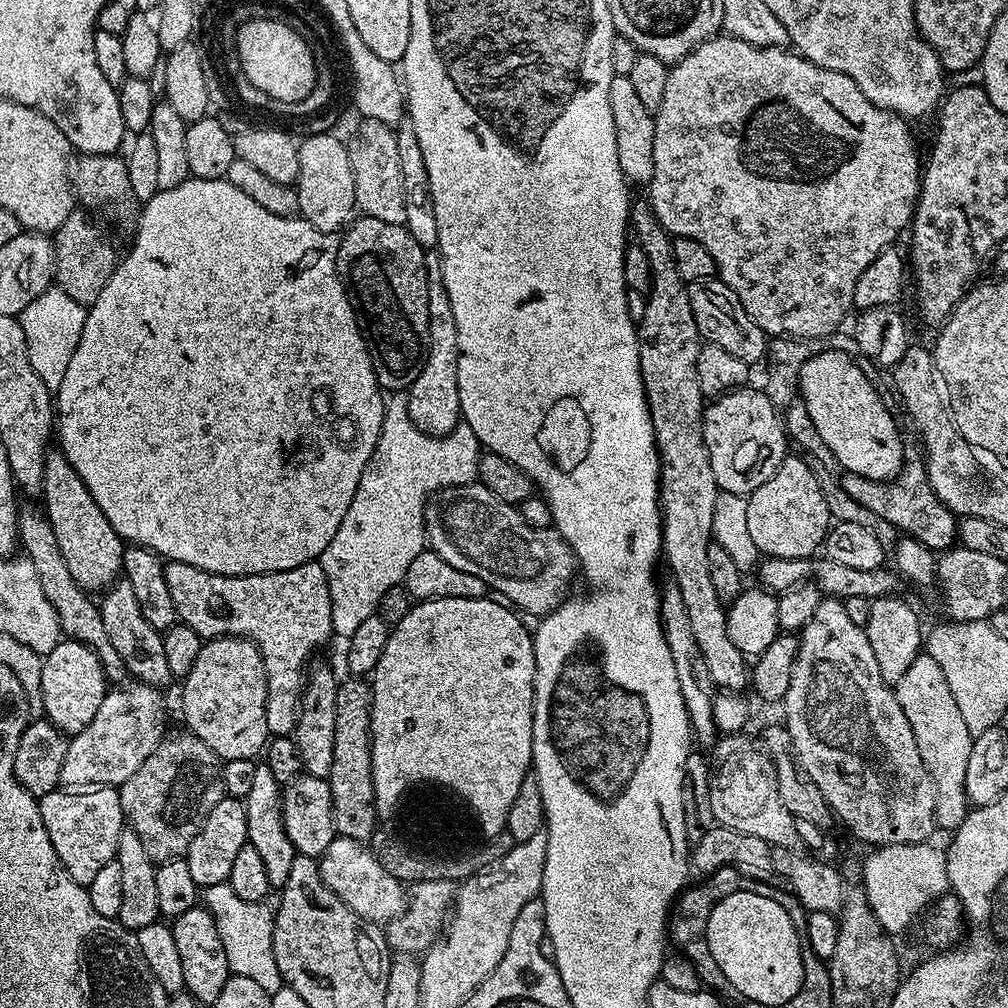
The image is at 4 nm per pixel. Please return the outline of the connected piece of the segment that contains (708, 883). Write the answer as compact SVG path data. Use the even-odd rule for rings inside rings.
M735 865L730 867L720 867L716 872L707 875L704 882L691 888L687 887L677 900L673 903L669 915L669 933L674 934L681 950L681 953L688 956L695 964L695 969L698 970L701 983L711 991L721 994L721 997L728 1002L739 999L739 992L727 978L726 974L719 969L718 962L715 961L714 956L710 951L709 943L706 941L706 925L709 922L710 912L718 902L724 898L729 897L732 893L750 892L761 894L762 897L773 898L778 902L786 914L790 916L790 920L794 922L794 928L797 931L800 928L800 920L808 920L808 910L801 904L801 900L794 895L791 889L779 886L780 888L762 880L756 880L745 874L741 869ZM788 900L792 900L792 904L796 904L796 912L792 912L792 908L788 908Z

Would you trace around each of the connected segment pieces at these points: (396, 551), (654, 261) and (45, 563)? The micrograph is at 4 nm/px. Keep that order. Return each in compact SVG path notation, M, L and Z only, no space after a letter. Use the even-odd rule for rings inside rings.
M392 394L387 397L382 430L362 470L362 478L358 478L358 490L354 490L354 498L338 530L334 530L334 538L330 538L326 550L320 555L318 561L326 574L332 607L332 630L337 637L352 636L365 618L377 615L382 596L391 587L403 585L406 570L410 570L410 562L414 562L414 558L418 558L418 554L426 548L425 504L442 488L473 483L477 479L476 471L481 455L481 442L468 424L463 422L457 424L456 428L450 430L445 436L431 436L418 430L418 426L414 426L408 413L407 395Z
M647 203L633 207L630 212L630 228L634 233L635 243L646 250L646 258L650 258L652 271L652 287L646 293L646 314L638 321L640 337L640 373L644 383L646 402L650 410L650 418L654 426L656 452L660 455L660 531L662 533L662 556L668 559L668 568L672 571L671 579L682 590L682 602L686 605L686 614L690 618L694 638L698 641L698 650L702 650L702 658L706 658L706 670L710 670L710 678L717 689L743 693L750 684L750 664L734 646L734 638L728 633L728 613L725 601L718 598L718 590L710 579L710 566L706 566L708 545L713 543L712 527L714 526L714 502L717 487L714 482L714 469L710 466L710 454L706 450L704 437L704 410L706 398L698 382L698 350L702 337L694 322L694 314L690 310L688 284L678 274L678 266L674 262L672 249L673 237L658 222Z
M36 502L24 503L21 503L16 509L18 544L23 555L27 556L29 562L34 566L34 571L38 574L38 582L42 582L42 590L45 591L46 598L50 598L58 614L61 633L69 640L77 640L90 646L90 650L98 654L104 667L104 674L109 681L123 681L126 676L124 663L122 658L118 658L118 650L110 646L110 638L106 635L106 625L102 622L99 603L83 588L80 588L78 582L74 582L70 569L66 567L66 562L62 559L62 550L54 538L52 523L48 520L43 507Z

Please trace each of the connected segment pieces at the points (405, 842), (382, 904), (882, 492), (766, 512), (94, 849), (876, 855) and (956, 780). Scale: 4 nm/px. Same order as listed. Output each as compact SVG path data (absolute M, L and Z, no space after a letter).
M438 598L437 600L421 600L413 603L409 612L397 624L391 625L386 650L382 650L382 658L378 658L378 666L370 673L372 686L372 709L370 710L370 738L372 739L372 781L374 782L374 802L376 803L376 829L372 840L378 842L385 840L396 848L404 851L404 856L412 864L437 864L440 868L456 868L459 864L468 864L479 856L484 856L500 839L505 839L508 826L508 815L510 805L518 794L518 786L522 786L522 778L530 774L532 766L532 703L536 697L536 659L534 658L534 646L532 645L533 633L522 626L520 616L507 603L499 599L488 600L489 598Z
M336 835L326 846L326 850L318 858L320 877L358 914L363 920L371 924L387 925L401 911L406 900L406 888L400 885L400 880L392 872L384 869L384 864L361 841L354 838Z
M916 434L902 435L904 447L904 464L895 480L871 480L862 478L862 474L844 472L839 477L842 490L854 498L862 506L874 510L878 518L886 518L896 527L897 533L913 536L918 542L922 542L933 552L943 554L953 547L958 540L958 517L951 512L945 504L934 494L934 486L930 486L930 474L928 462L924 455L924 445Z
M785 455L778 470L774 470L774 474L747 497L746 523L750 538L754 538L754 546L758 546L765 557L806 560L815 557L823 545L830 517L828 503L818 488L817 479L810 474L804 458L792 455Z
M92 786L87 790L57 790L39 797L42 822L62 866L74 882L94 882L102 866L113 863L118 850L119 834L126 828L120 793L112 786Z
M925 842L923 844L881 845L862 862L861 883L869 904L885 931L896 936L934 900L951 891L948 853Z
M926 654L916 656L914 662L910 662L906 674L902 674L902 678L895 684L894 691L898 706L902 706L902 714L906 714L906 722L910 722L910 730L914 730L918 754L922 754L922 762L936 787L936 823L941 829L955 830L970 811L966 768L970 763L974 737L966 726L966 718L962 718L958 710L954 694L950 694L942 666L938 666L938 662Z

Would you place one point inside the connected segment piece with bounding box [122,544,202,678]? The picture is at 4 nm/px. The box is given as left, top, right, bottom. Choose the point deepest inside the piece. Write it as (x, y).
(143, 567)

